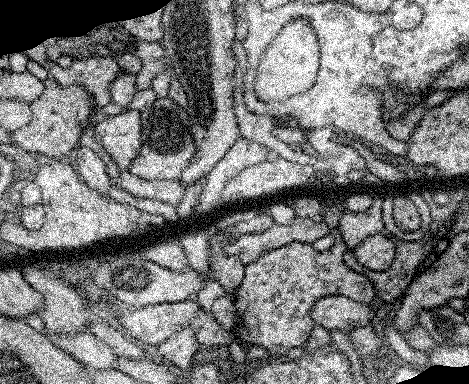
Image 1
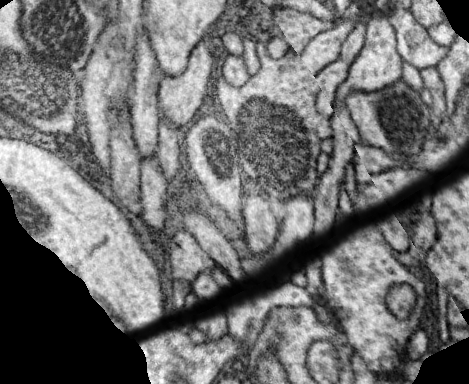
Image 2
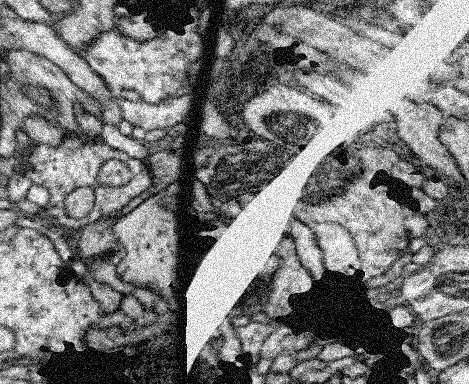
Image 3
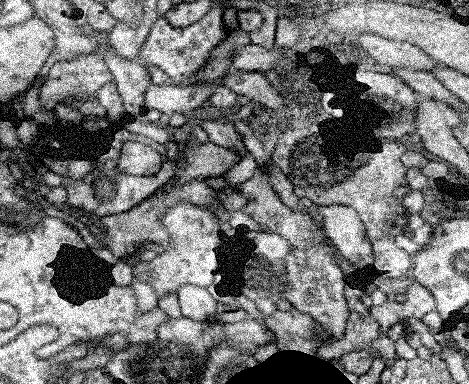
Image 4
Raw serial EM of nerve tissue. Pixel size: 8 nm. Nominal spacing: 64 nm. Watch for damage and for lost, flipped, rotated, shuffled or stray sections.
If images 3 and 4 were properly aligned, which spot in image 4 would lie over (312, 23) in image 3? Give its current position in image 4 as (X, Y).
(396, 14)

